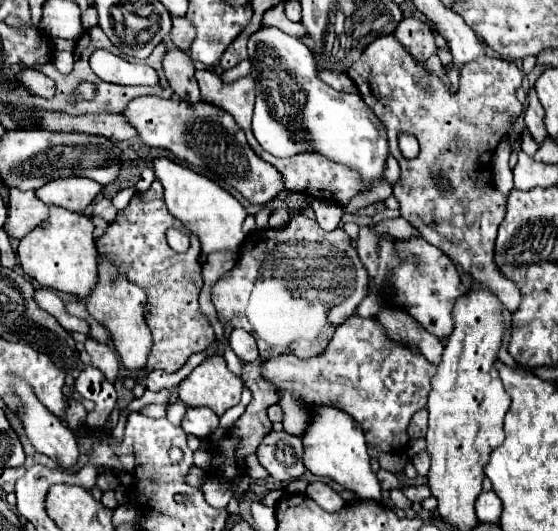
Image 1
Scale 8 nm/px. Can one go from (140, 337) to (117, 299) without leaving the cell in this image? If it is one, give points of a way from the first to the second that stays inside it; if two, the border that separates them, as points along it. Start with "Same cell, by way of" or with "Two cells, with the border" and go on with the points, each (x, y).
Same cell, by way of (130, 317)

